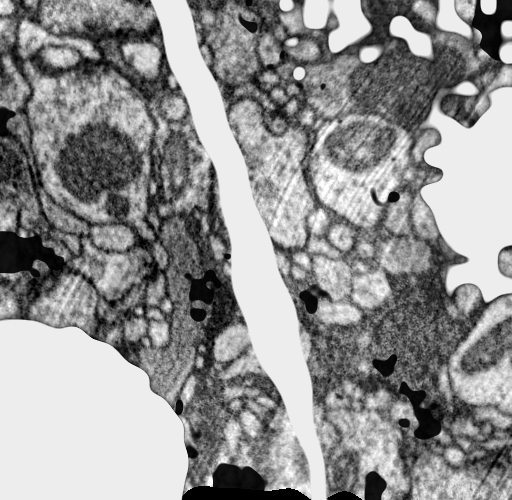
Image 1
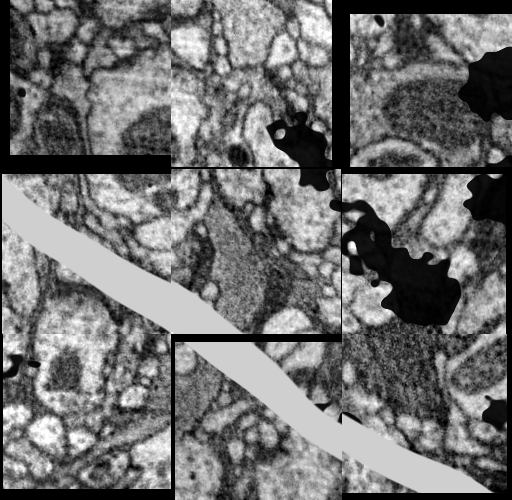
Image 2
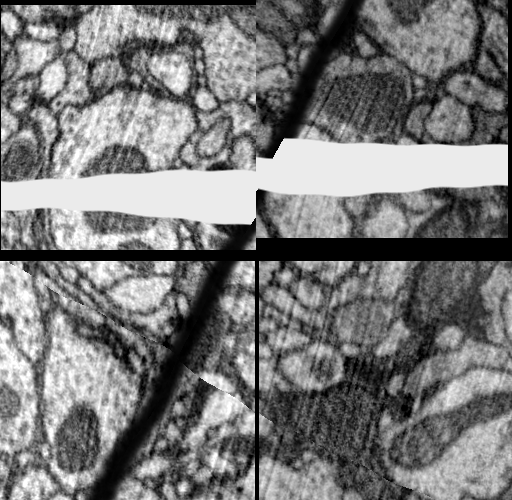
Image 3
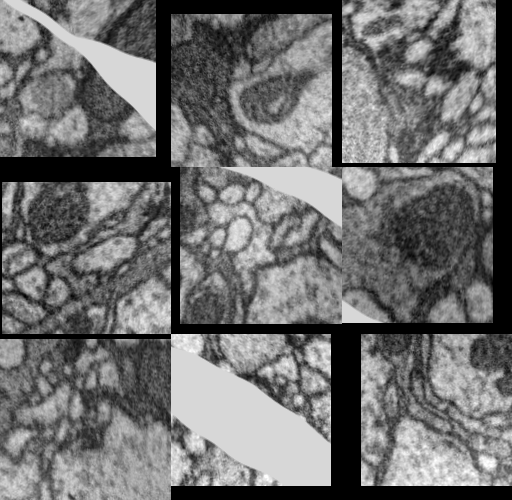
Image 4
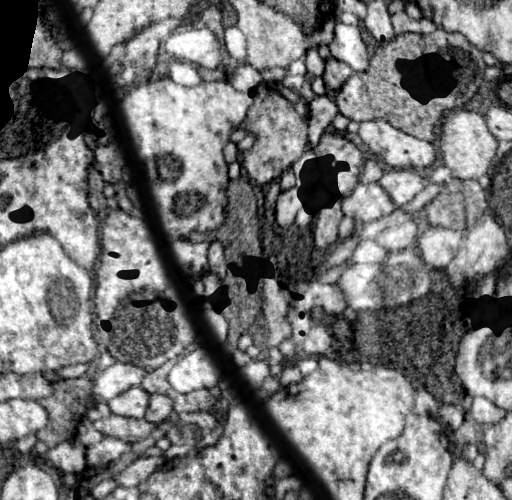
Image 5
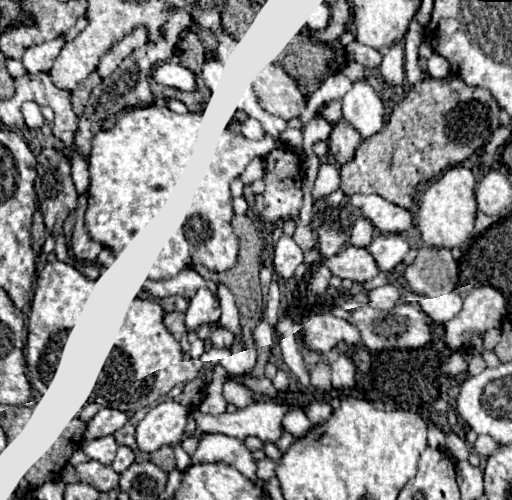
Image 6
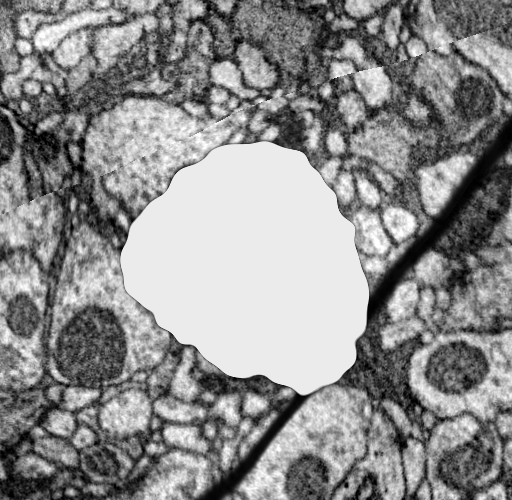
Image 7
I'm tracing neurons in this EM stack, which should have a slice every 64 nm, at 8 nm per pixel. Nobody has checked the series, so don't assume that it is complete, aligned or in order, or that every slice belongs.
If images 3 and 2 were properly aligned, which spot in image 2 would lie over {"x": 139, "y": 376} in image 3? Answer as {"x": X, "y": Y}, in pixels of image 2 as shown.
{"x": 127, "y": 327}

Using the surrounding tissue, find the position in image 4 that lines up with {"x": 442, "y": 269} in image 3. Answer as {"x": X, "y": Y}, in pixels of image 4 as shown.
{"x": 149, "y": 19}

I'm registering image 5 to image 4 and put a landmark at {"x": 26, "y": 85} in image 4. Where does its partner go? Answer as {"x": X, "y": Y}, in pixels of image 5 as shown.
{"x": 435, "y": 202}

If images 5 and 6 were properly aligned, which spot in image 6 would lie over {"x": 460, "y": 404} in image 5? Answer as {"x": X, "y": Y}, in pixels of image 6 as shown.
{"x": 466, "y": 440}

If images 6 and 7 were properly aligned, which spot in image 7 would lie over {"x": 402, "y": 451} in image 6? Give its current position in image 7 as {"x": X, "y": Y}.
{"x": 350, "y": 426}

